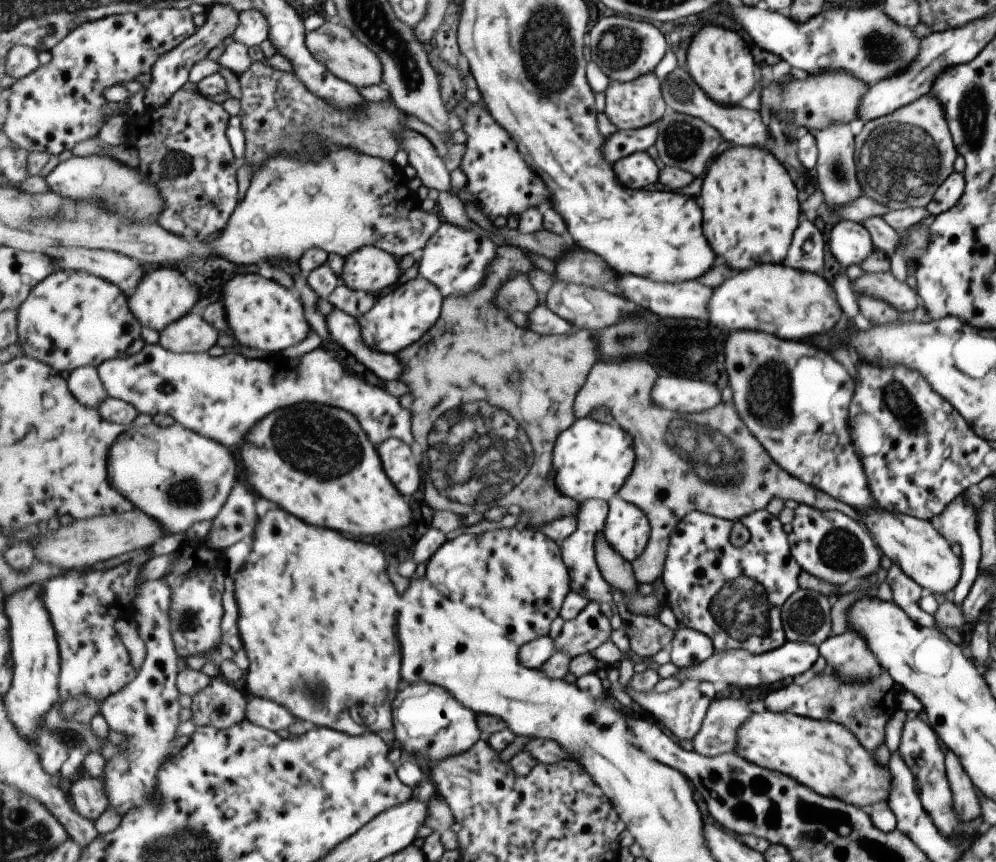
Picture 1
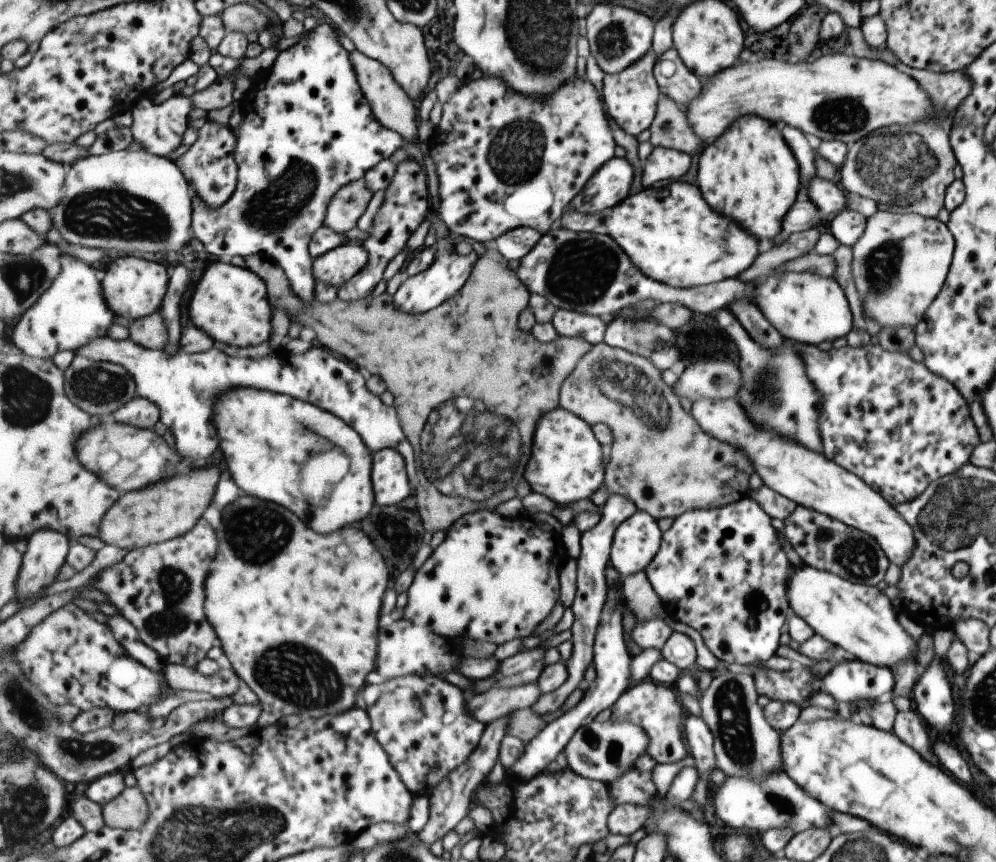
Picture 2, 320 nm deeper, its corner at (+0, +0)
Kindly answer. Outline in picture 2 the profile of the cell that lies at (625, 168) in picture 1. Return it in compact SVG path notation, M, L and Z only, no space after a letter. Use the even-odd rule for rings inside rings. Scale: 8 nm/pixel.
M615 157L593 176L566 210L593 214L616 207L631 194L633 178L633 166L624 157Z

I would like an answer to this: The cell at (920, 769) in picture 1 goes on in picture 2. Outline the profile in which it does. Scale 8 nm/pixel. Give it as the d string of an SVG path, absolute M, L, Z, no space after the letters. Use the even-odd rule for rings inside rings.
M915 710L896 711L891 731L909 748L919 752L919 756L923 756L927 762L937 764L937 758L931 754L929 748L929 736L923 730L924 722L919 717Z

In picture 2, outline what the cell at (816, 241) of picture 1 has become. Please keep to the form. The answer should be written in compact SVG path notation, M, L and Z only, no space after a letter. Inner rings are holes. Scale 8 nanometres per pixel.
M783 126L781 128L781 136L783 136L783 140L785 140L785 144L791 149L793 152L793 156L795 156L795 160L798 164L798 171L801 180L801 184L803 184L803 188L799 188L799 199L807 199L806 182L815 175L815 167L814 167L814 152L813 150L813 140L809 137L805 136L800 130L796 128L789 128L789 126Z

